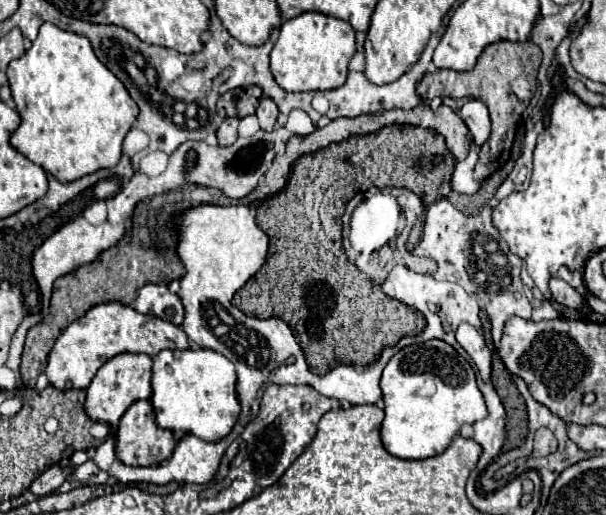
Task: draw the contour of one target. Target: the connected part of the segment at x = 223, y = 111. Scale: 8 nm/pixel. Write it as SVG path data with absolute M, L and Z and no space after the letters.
M237 87L223 93L217 101L217 113L221 117L247 117L253 115L261 101L261 87Z

